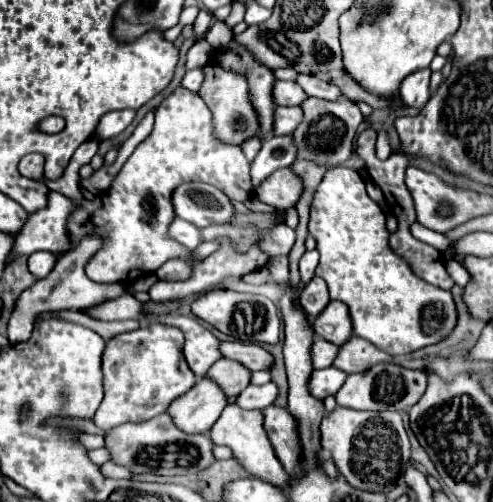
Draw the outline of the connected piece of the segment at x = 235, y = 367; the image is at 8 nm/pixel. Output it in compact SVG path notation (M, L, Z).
M227 358L217 360L207 370L207 378L211 376L211 380L225 392L227 402L233 402L235 396L239 396L239 392L249 384L249 374L251 372L243 368L243 364L235 360L227 360Z

